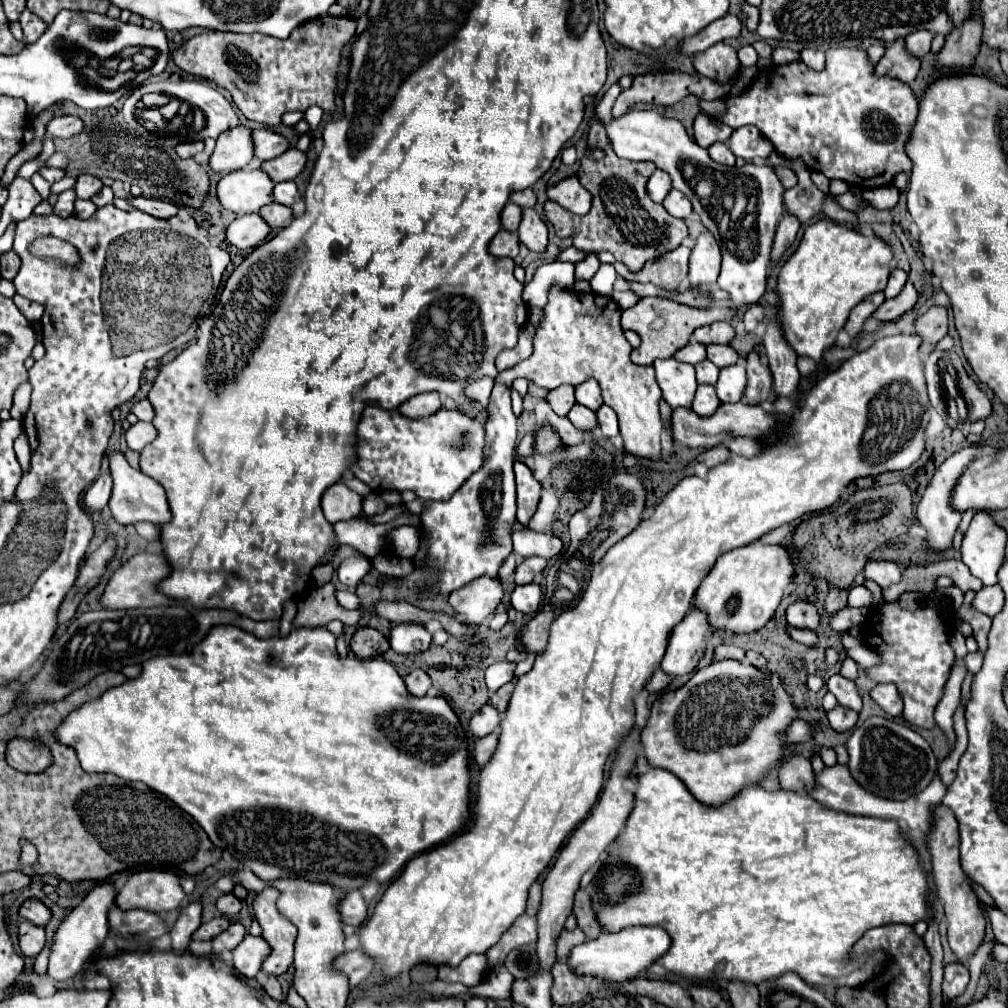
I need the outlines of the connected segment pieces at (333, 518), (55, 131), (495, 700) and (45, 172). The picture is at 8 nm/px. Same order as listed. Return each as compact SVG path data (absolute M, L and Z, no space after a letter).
M343 482L333 484L325 490L321 498L321 508L325 512L325 518L335 524L341 520L351 520L361 514L361 496L353 490L349 490Z
M53 116L47 122L47 136L51 140L57 140L57 138L65 140L79 134L81 130L83 130L83 122L75 116Z
M509 682L509 684L505 684L501 690L497 690L497 692L489 698L489 702L495 704L495 708L503 714L503 712L507 710L507 702L509 702L509 698L511 698L511 692L513 692L513 684Z
M45 164L39 168L39 174L41 174L49 184L55 184L55 182L59 182L59 180L65 176L63 170L59 170L59 168L49 168L49 166L45 166Z

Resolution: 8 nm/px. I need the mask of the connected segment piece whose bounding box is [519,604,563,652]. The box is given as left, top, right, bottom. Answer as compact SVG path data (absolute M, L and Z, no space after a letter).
M545 604L541 612L537 612L521 630L519 634L519 642L525 646L527 652L541 652L543 644L547 642L547 630L549 630L549 622L553 622L559 614L563 612L563 608L555 608L551 604Z

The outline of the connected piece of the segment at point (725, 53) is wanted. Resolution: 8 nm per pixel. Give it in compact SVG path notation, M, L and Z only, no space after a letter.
M717 42L715 46L695 54L693 66L705 78L711 78L715 82L727 82L741 64L735 48L731 48L727 42Z

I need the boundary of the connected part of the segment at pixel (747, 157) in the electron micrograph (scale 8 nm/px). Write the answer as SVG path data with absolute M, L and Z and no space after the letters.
M755 126L733 130L729 138L729 148L737 158L743 158L745 162L751 162L753 158L769 158L769 154L773 152L769 140L765 140Z

